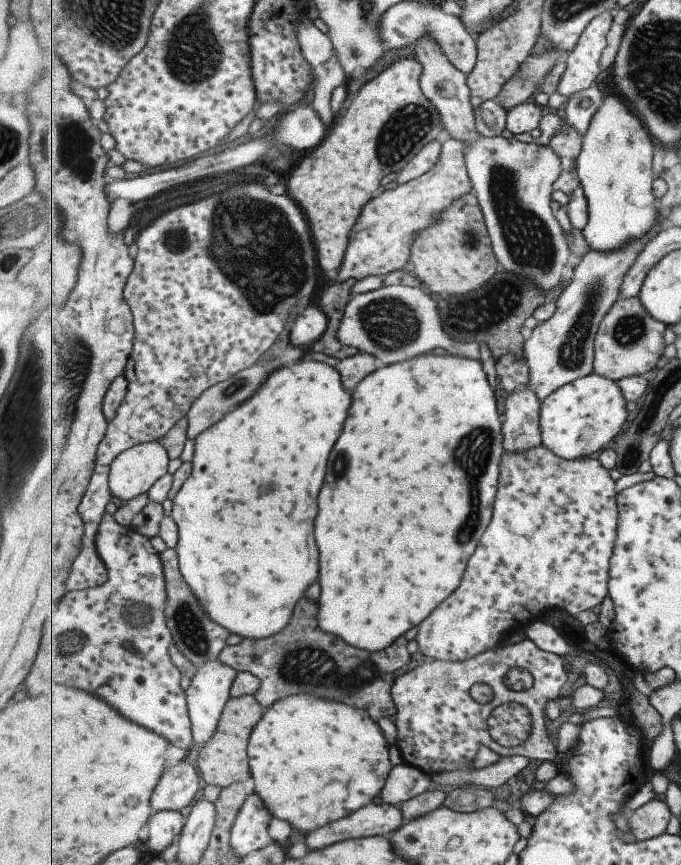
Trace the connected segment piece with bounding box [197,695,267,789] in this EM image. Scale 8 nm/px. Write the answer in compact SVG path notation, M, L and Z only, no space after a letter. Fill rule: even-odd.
M255 695L232 697L225 707L214 737L198 750L198 769L206 784L220 786L222 789L233 783L242 783L252 777L248 755L248 744L253 729L260 724L267 709Z

